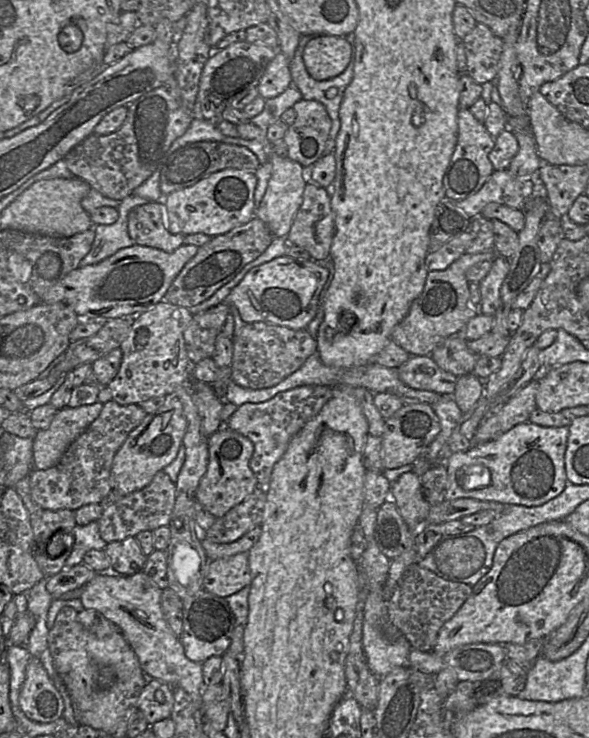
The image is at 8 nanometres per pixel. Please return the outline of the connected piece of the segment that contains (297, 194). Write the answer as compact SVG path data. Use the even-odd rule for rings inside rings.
M247 122L237 125L236 129L241 138L246 140L256 139L262 143L268 155L268 161L272 164L272 174L264 197L256 208L255 216L266 224L274 237L286 238L294 216L302 204L305 185L309 182L305 168L288 157L282 158L275 154L272 144L267 138L267 132L262 131L258 126Z

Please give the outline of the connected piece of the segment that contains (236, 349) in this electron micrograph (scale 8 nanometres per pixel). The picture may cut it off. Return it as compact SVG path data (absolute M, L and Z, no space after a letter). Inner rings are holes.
M263 322L245 323L240 334L232 338L231 380L247 389L264 389L277 385L298 370L317 351L316 338L307 329L294 330Z

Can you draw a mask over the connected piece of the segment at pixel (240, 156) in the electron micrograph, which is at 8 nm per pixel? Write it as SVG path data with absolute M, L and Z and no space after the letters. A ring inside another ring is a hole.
M214 141L190 143L171 154L166 153L160 166L160 190L166 196L224 169L255 172L259 166L257 156L246 147Z

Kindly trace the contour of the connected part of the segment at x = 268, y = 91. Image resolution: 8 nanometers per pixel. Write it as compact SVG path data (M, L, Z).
M280 51L267 65L258 84L259 96L267 100L283 93L292 84L289 60Z

